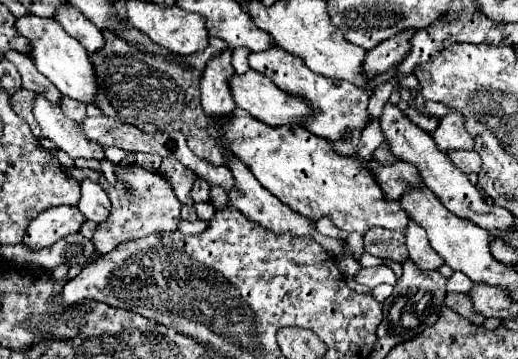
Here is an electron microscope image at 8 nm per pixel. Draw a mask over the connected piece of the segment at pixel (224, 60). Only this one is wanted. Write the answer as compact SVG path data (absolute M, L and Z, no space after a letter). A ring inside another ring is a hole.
M225 49L213 59L207 61L205 71L201 73L201 103L207 115L231 115L235 101L231 95L229 79L235 69L231 65L233 51Z

